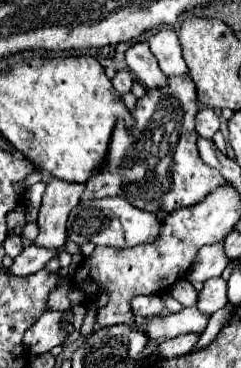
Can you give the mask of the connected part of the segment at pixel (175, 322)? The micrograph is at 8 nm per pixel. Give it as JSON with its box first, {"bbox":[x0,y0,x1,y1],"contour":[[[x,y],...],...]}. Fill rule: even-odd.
{"bbox":[134,307,208,339],"contour":[[[188,307],[172,315],[158,315],[148,321],[136,323],[134,327],[142,329],[150,339],[158,337],[178,337],[184,333],[202,333],[208,325],[208,315],[202,313],[198,307]]]}

